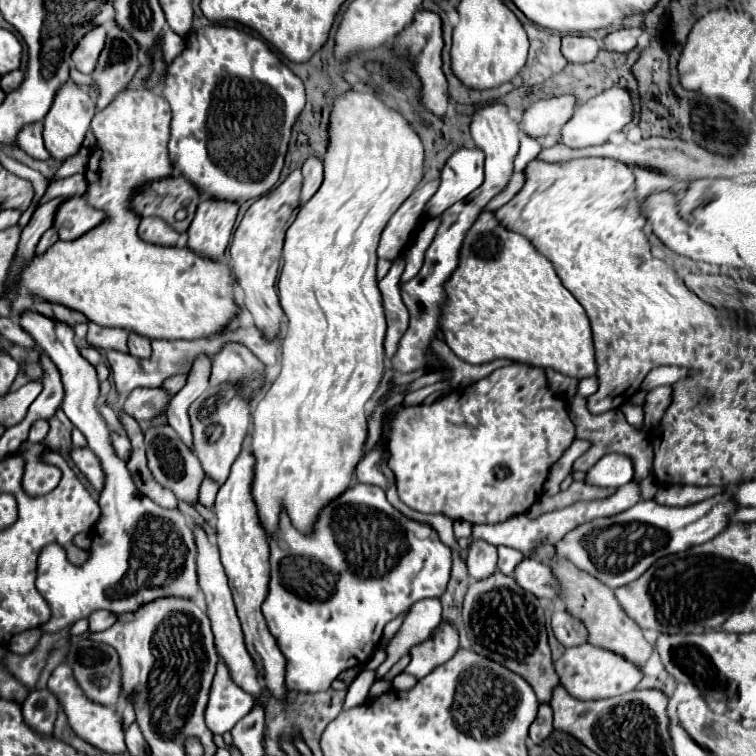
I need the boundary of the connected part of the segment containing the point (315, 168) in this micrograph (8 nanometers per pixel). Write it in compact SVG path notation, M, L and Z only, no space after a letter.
M310 156L302 166L302 174L304 174L304 186L300 200L304 204L322 184L322 160L318 156Z

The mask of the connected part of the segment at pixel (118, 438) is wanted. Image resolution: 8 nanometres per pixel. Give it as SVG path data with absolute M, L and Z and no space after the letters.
M112 432L112 444L114 444L116 454L118 454L124 462L128 462L128 458L130 458L130 454L132 454L132 446L130 446L128 436L126 436L126 434L118 434L118 432Z

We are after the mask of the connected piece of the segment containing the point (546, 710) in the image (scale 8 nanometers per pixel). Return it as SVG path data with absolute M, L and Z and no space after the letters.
M542 704L534 724L530 726L530 738L534 744L542 744L552 734L552 710L548 704Z

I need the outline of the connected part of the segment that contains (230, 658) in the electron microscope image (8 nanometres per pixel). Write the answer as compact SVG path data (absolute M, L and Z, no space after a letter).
M194 528L194 534L196 534L196 546L198 546L198 582L200 582L200 588L206 596L206 606L208 606L208 616L212 620L212 632L214 632L214 644L216 644L216 650L222 658L222 662L228 666L230 670L230 678L234 680L234 684L238 684L242 690L246 690L248 694L260 694L262 692L262 685L258 682L258 674L256 674L256 668L254 668L254 662L244 646L244 636L242 636L242 628L240 628L240 622L238 622L238 616L236 616L236 608L234 608L234 602L232 602L232 594L228 590L228 580L226 580L226 574L224 574L224 568L220 566L220 554L218 554L218 548L210 542L210 538L206 536L204 530L200 528Z

